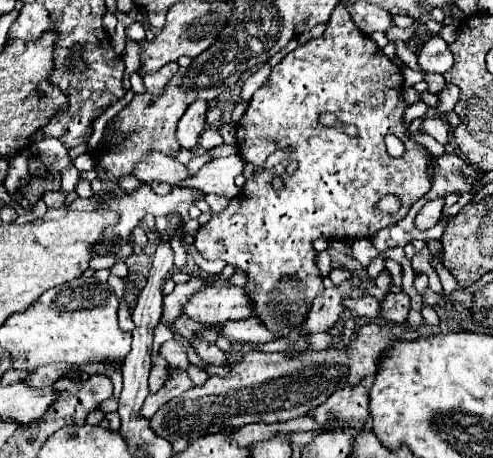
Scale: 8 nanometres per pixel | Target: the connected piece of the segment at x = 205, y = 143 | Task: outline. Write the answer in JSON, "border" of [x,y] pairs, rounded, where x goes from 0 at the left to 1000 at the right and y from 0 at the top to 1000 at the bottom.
{"border":[[[424,275],[424,279],[408,293],[408,306],[404,306],[404,314],[408,314],[416,328],[424,328],[424,319],[440,319],[440,314],[448,314],[448,310],[452,310],[452,301],[448,301],[440,275]]]}

